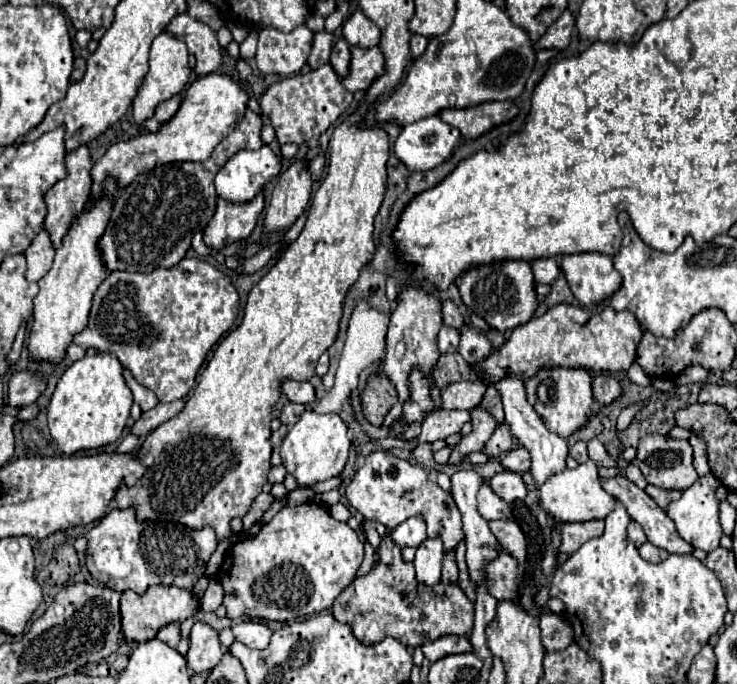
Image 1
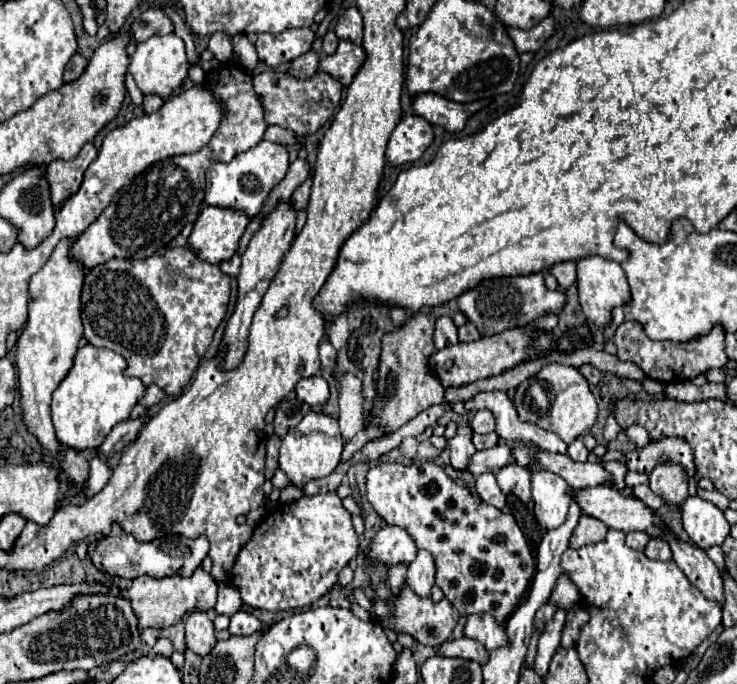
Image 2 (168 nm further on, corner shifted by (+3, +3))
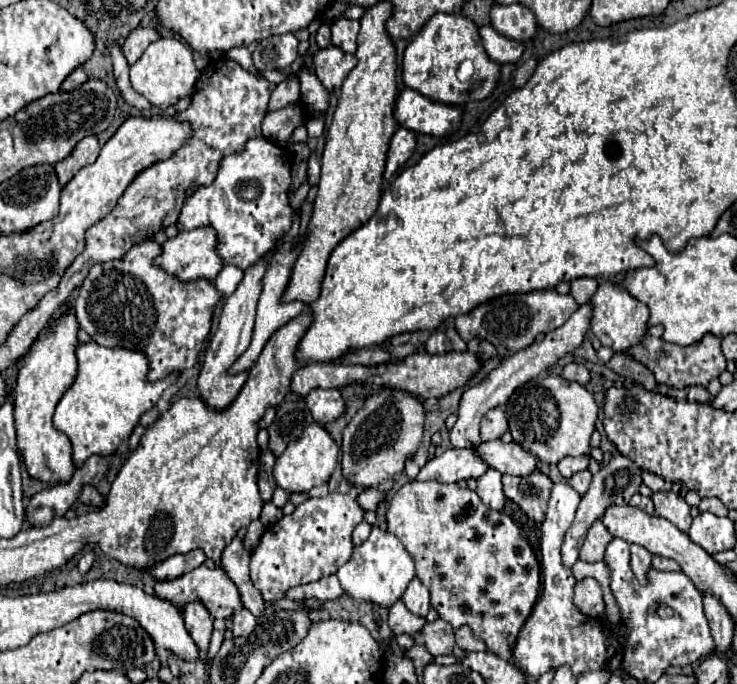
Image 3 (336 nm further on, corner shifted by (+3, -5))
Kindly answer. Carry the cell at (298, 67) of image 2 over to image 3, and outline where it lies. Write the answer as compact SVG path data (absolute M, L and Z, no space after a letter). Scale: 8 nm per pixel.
M290 78L286 82L280 82L274 90L272 90L272 96L270 96L270 102L268 102L268 112L274 112L274 110L280 110L280 108L286 108L290 104L296 104L300 100L300 82L298 78Z

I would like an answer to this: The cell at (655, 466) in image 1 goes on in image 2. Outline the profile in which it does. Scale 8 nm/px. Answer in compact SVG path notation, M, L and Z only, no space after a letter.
M658 464L648 474L650 490L662 496L670 506L678 506L688 498L688 470L682 464Z

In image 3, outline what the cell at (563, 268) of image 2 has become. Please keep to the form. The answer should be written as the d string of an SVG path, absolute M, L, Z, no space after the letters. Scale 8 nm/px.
M576 278L572 282L570 294L574 296L574 300L578 304L586 304L594 296L596 290L598 290L598 280L596 278Z

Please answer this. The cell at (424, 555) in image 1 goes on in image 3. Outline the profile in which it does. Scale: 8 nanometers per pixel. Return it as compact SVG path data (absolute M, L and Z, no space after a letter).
M414 578L408 584L408 588L406 588L404 596L402 596L402 602L406 604L406 608L414 616L422 616L424 618L428 614L428 610L430 610L430 594L428 594L428 590L422 586L422 582L418 578Z

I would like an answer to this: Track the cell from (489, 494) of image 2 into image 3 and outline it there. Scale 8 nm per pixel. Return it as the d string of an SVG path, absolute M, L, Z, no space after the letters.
M488 468L480 478L476 486L476 494L480 500L492 508L492 510L502 510L506 504L506 496L502 492L502 474L498 470Z

